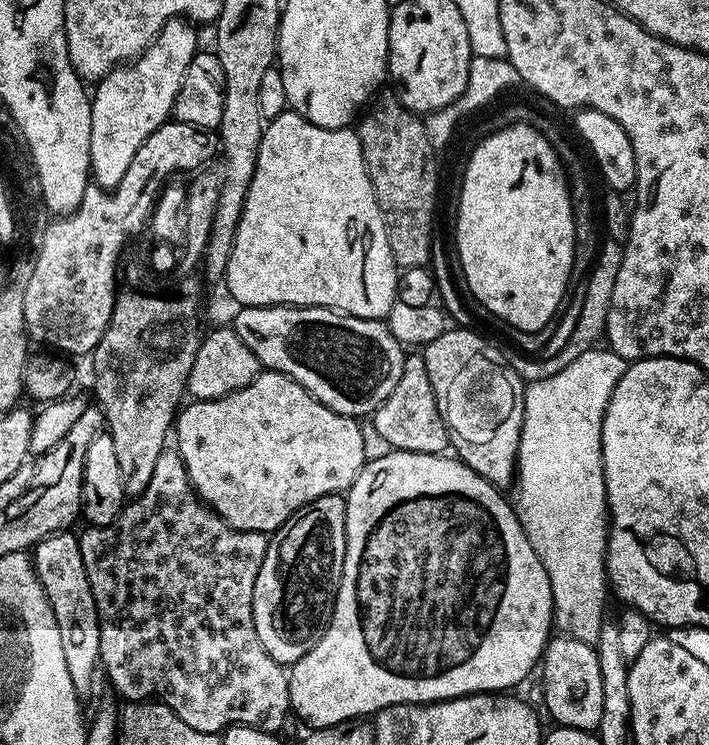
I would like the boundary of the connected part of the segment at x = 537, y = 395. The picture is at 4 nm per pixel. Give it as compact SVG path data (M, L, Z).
M595 346L579 355L564 370L548 380L529 383L524 390L524 429L516 455L514 477L516 516L528 533L528 544L540 555L547 570L554 605L554 624L563 635L576 634L578 642L595 645L600 625L605 623L604 588L606 592L606 553L610 509L604 463L602 462L602 422L614 386L627 370L629 361L607 346Z

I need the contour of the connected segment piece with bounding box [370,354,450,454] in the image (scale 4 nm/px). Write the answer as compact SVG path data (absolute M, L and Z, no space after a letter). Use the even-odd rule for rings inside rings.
M405 355L402 378L398 378L398 386L394 386L390 398L386 398L386 402L382 402L382 406L378 406L371 413L370 423L382 438L386 438L388 447L392 450L440 454L449 447L448 427L438 410L434 386L430 386L430 374L426 374L423 355Z

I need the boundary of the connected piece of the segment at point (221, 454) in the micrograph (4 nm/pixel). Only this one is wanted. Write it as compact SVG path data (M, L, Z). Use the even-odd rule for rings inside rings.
M264 370L254 382L229 396L185 403L174 421L174 447L186 466L192 489L213 512L232 528L271 534L314 498L331 492L344 494L352 487L366 463L360 426L357 417L330 410L285 372Z

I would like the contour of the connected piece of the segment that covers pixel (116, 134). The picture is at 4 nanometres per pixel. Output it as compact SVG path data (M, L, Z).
M183 18L167 20L162 30L152 39L152 45L135 60L119 65L107 72L104 79L95 85L94 95L91 97L92 113L90 114L90 162L91 179L95 187L111 190L122 182L130 162L134 162L134 154L138 154L138 146L154 134L163 124L169 123L172 107L178 98L178 90L182 86L182 78L186 78L186 66L196 57L196 32L191 23Z

